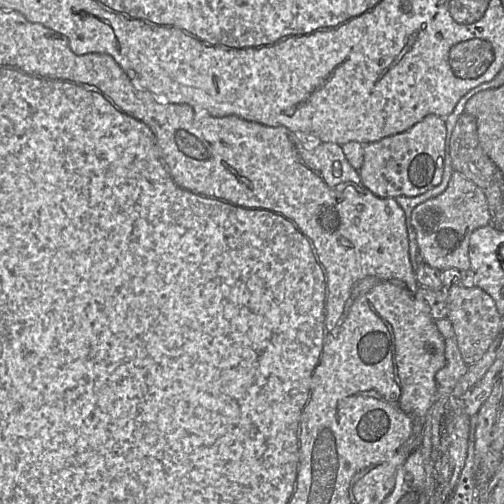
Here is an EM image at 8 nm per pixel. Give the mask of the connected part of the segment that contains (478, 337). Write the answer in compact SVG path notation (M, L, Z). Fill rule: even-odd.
M453 285L443 289L446 290L446 318L452 324L463 361L467 365L472 365L484 355L494 341L502 316L492 297L479 287L466 288L462 285Z

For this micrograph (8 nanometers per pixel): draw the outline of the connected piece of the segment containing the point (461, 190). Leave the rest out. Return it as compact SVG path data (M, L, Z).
M458 171L452 172L448 186L441 194L417 205L410 216L423 263L438 270L470 269L470 236L474 230L489 225L489 220L485 194Z

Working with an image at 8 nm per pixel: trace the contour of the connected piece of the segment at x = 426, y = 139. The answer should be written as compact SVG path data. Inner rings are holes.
M431 114L404 132L390 135L379 141L363 144L363 164L358 170L362 184L378 197L415 197L431 190L442 180L444 170L445 139L445 119Z

